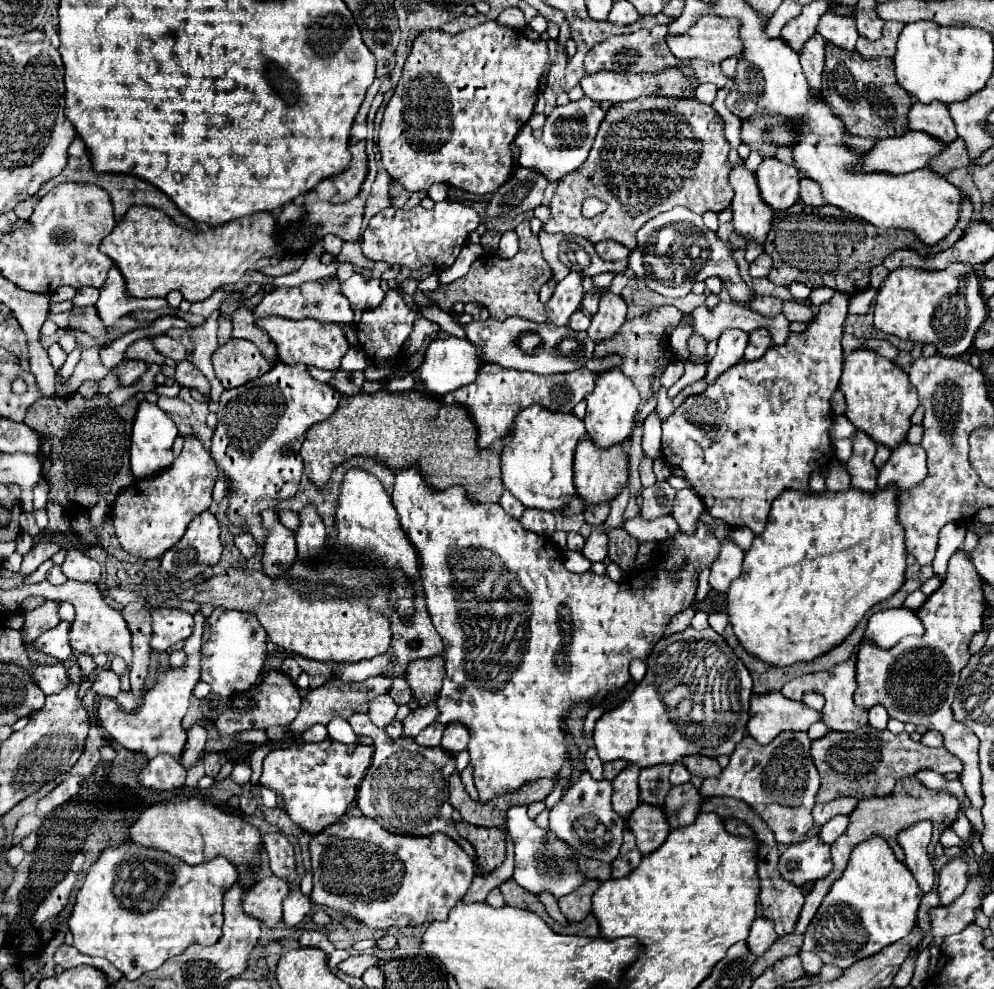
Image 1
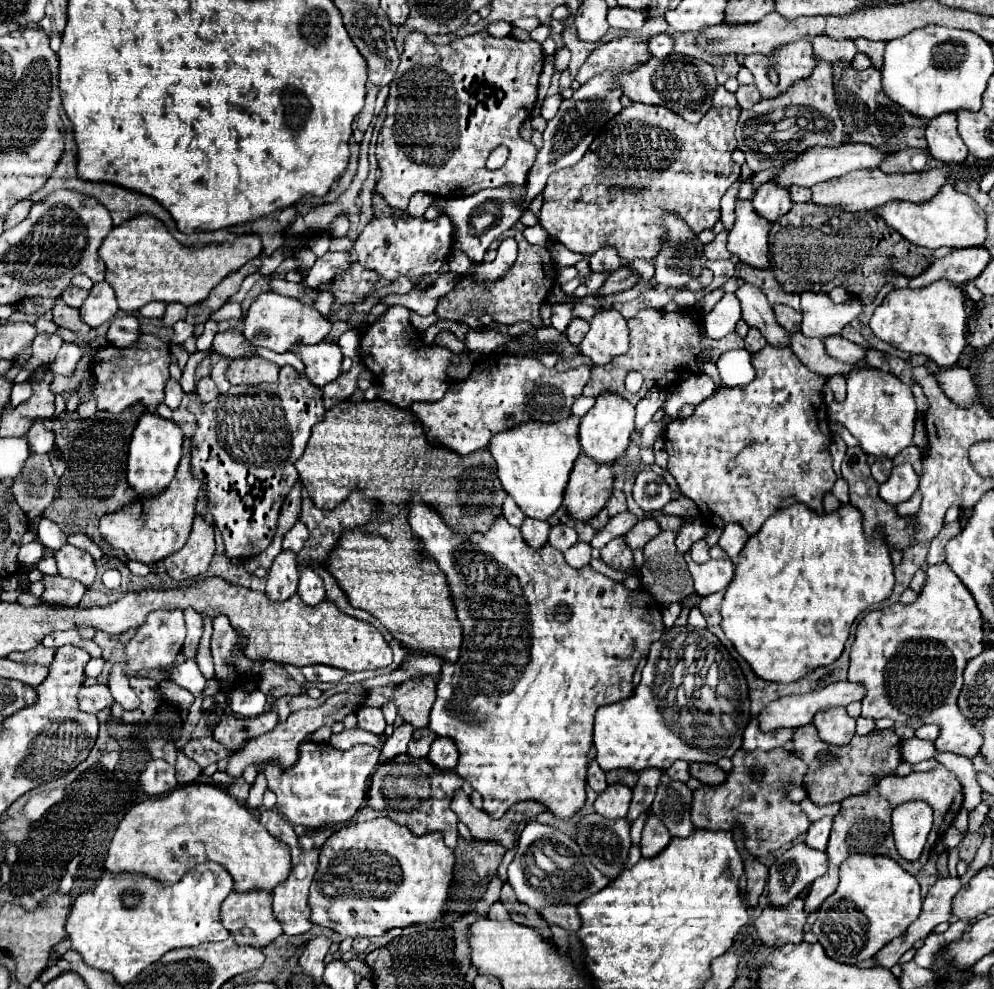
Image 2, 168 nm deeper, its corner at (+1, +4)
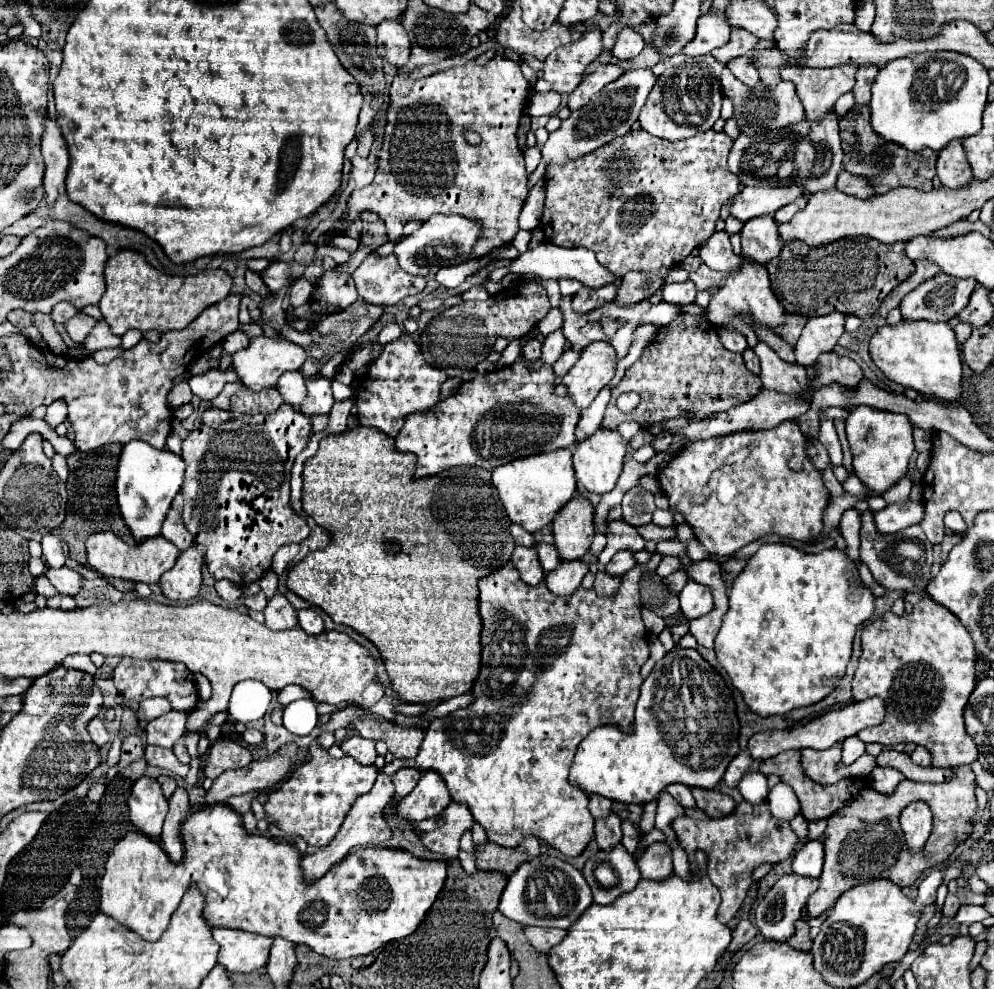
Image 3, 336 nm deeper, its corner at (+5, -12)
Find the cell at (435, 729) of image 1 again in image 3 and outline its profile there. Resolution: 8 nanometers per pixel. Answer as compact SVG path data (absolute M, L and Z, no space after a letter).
M401 768L401 770L397 770L395 776L393 776L393 782L395 782L395 788L397 788L395 798L407 796L417 786L419 778L421 778L421 772L415 772L415 768Z

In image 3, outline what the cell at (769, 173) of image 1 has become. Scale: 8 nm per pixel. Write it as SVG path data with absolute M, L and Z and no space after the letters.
M757 216L743 224L741 232L741 256L751 258L755 262L767 264L771 258L779 256L783 242L779 240L777 224L773 216Z

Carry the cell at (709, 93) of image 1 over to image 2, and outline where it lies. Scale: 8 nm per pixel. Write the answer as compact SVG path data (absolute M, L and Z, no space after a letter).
M719 86L713 94L713 106L737 106L737 100L731 92L727 92L723 86Z

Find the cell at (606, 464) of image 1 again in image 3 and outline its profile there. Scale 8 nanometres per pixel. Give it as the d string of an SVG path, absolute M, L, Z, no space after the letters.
M583 496L571 498L557 512L553 520L553 536L563 560L579 560L589 550L595 536L593 516L595 508Z

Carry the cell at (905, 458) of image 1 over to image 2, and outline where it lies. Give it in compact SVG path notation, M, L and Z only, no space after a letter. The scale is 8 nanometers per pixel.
M901 464L901 466L893 468L891 478L881 486L879 496L887 504L897 506L901 502L907 502L915 494L917 488L919 488L919 476L915 474L913 466L911 464Z

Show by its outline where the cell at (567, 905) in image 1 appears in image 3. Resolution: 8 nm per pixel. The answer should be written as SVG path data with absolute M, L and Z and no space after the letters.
M527 926L525 928L525 936L531 942L531 946L537 952L549 952L549 948L553 948L557 942L563 940L563 936L567 936L567 930L561 928L537 928L537 926Z

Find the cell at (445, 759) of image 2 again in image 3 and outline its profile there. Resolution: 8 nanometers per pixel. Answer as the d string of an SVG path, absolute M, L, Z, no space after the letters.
M423 772L419 784L399 802L399 816L407 820L425 820L443 812L451 802L447 786L439 772Z

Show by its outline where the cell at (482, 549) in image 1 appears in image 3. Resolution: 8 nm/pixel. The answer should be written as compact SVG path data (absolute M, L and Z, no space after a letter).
M655 553L649 564L641 566L637 564L637 568L629 570L627 574L621 576L621 586L617 590L617 594L613 596L597 596L597 592L591 588L583 588L579 586L571 596L555 596L545 580L541 580L537 586L529 586L521 580L519 570L513 566L513 562L507 562L505 566L493 570L489 576L479 580L479 616L483 618L483 630L481 630L481 672L475 678L473 686L471 686L471 696L473 702L467 708L459 708L455 712L451 712L445 718L435 718L425 734L425 740L419 748L419 754L411 760L407 760L407 766L413 766L417 770L435 770L443 776L451 798L457 802L465 802L475 818L475 822L479 822L485 832L487 838L499 846L507 846L513 848L517 846L525 836L537 836L539 840L551 844L553 848L557 848L561 854L565 856L577 856L581 854L581 850L587 846L587 842L593 836L593 822L595 818L591 816L589 808L587 808L587 794L581 788L575 788L575 784L569 782L569 770L573 764L573 758L577 754L577 746L579 742L597 726L603 724L617 724L621 726L625 732L627 728L631 728L633 722L633 712L635 712L635 704L639 698L639 686L641 686L641 678L639 678L639 670L643 666L643 662L649 656L649 648L647 648L647 630L645 624L641 620L639 614L639 578L641 574L647 570L656 570L662 559L662 555Z

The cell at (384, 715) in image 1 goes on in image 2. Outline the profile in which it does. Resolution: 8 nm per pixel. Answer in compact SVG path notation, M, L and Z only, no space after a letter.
M361 708L357 712L357 728L361 730L367 730L367 732L373 732L373 734L383 734L385 730L385 718L383 718L383 712L379 708Z

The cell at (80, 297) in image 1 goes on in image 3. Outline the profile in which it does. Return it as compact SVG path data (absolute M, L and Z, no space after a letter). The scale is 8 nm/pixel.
M59 302L53 310L51 310L51 316L55 320L55 324L65 324L69 318L73 318L79 310L75 306L71 306L69 302Z

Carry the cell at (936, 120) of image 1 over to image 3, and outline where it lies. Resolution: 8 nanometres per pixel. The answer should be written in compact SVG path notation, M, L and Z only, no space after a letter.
M951 140L951 144L947 144L947 148L943 148L943 152L939 152L935 168L937 168L939 180L945 188L965 186L973 178L971 166L969 166L963 146L961 146L961 140Z

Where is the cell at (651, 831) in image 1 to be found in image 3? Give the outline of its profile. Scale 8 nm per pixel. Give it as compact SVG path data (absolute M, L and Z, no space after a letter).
M653 842L647 850L637 858L637 866L641 878L663 880L673 872L671 864L671 848L665 842Z

